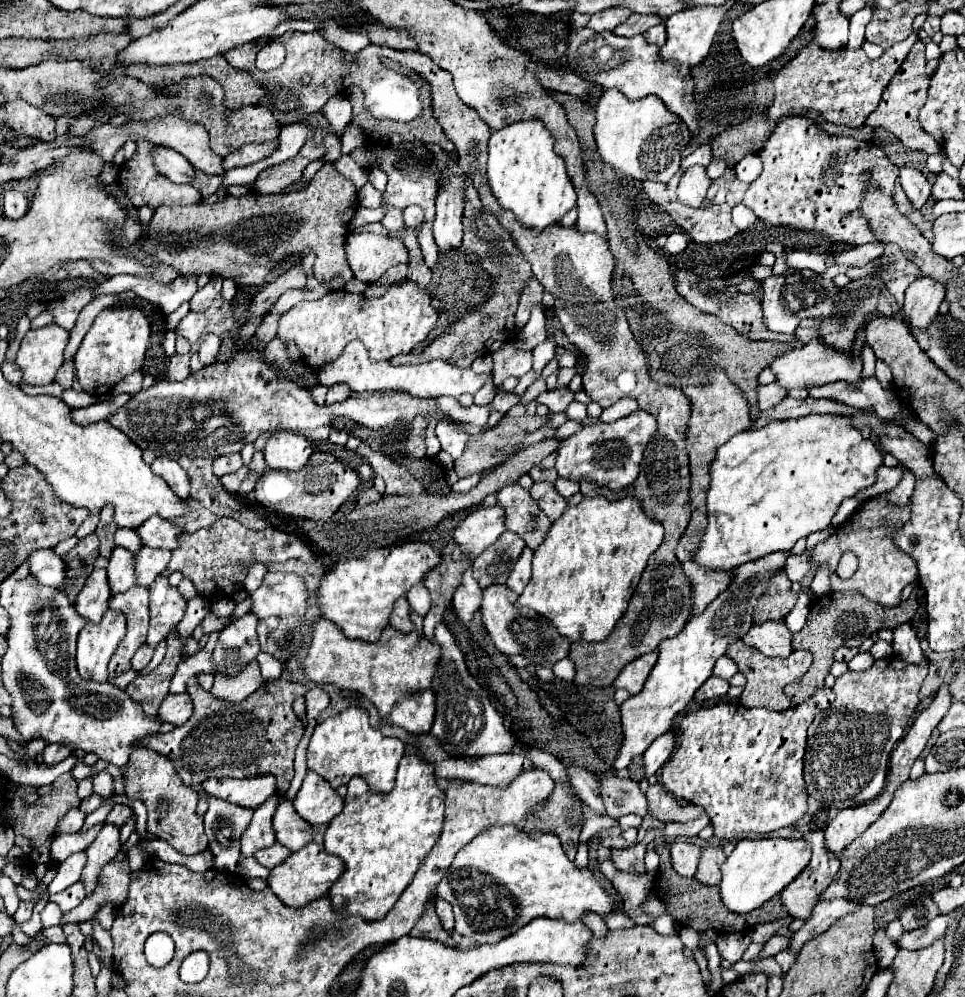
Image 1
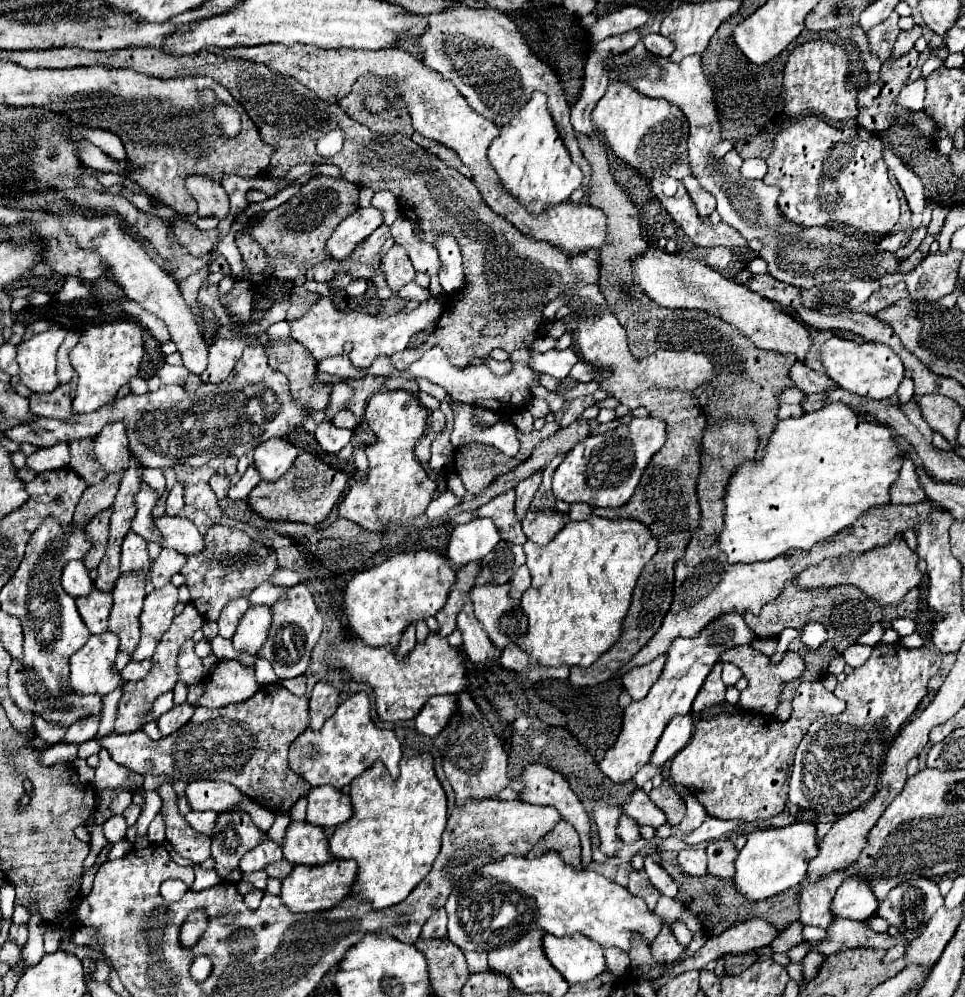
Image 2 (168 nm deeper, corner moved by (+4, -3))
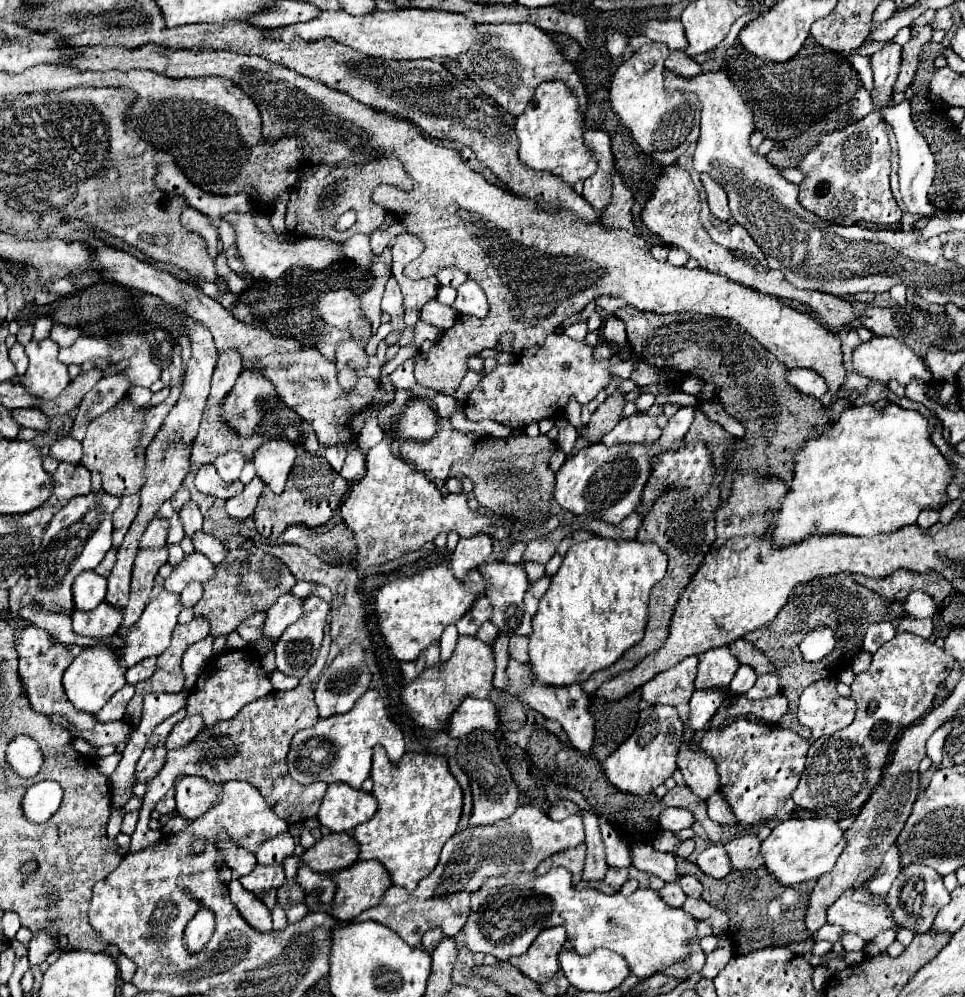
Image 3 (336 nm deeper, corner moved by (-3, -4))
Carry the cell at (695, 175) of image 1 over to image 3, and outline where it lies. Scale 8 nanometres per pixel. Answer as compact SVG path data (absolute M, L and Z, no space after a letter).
M701 173L701 183L705 187L705 193L707 193L707 203L709 203L709 209L711 213L721 219L721 221L727 221L731 217L729 213L729 207L727 207L727 195L723 191L721 185L717 185L709 175L703 175Z

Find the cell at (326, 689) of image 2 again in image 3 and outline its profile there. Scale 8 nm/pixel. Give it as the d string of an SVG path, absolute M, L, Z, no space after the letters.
M351 645L351 647L343 649L331 661L331 665L321 673L319 683L315 687L315 703L319 707L319 717L329 719L333 715L347 713L353 707L353 703L369 689L369 681L371 681L371 675L369 675L369 671L365 667L363 649L359 645Z

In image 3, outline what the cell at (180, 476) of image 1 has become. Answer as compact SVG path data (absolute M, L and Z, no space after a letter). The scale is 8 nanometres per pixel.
M189 499L185 505L183 505L183 509L179 511L179 519L181 519L181 523L183 523L183 529L185 529L185 535L193 535L195 531L199 531L201 529L201 525L203 525L203 515L201 515L201 511L199 511L199 507Z

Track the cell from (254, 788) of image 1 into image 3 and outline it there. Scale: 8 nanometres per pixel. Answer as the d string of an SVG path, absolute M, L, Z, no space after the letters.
M181 777L175 785L175 799L177 799L177 813L189 821L205 815L221 797L223 785L221 783L209 783L207 779L201 777Z

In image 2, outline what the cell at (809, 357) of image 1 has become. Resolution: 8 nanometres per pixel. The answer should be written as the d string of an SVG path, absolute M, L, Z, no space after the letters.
M834 336L828 342L824 342L824 346L820 348L820 360L826 366L828 376L836 384L840 384L840 388L864 398L872 398L872 400L890 398L898 390L904 378L904 366L898 354L894 354L892 348L880 342L856 344L854 340L842 340Z

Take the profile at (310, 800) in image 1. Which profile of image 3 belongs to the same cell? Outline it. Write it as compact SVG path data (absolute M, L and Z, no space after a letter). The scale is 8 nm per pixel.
M333 783L321 803L317 819L329 831L351 831L359 823L369 821L377 811L377 801L371 793L353 789L347 783Z

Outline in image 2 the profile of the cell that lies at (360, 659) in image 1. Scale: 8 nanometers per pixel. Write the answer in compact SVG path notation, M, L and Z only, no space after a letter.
M430 634L426 644L416 644L412 654L406 656L402 662L396 660L392 650L370 648L360 638L336 640L334 646L330 646L328 662L348 670L354 680L370 684L374 688L376 710L380 714L380 720L388 722L412 720L428 702L428 698L436 694L460 694L468 686L466 664L462 654L438 634Z

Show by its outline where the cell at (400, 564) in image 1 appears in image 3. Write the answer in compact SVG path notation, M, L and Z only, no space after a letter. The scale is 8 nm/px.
M447 563L431 565L409 577L389 577L383 587L375 593L375 617L379 631L399 661L415 661L429 643L439 641L443 629L463 617L471 603L487 587L479 571L469 571L469 579L457 581Z

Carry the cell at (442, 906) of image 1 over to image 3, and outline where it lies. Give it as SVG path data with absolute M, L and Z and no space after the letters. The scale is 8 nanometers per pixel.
M433 927L433 929L429 929L425 935L423 935L423 947L427 949L427 951L433 951L435 947L437 947L437 943L441 943L445 939L445 933L439 929L439 927Z

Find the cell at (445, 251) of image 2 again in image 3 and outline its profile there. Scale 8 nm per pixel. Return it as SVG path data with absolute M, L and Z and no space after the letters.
M467 279L461 287L457 287L457 301L455 301L453 309L459 315L475 315L479 319L485 319L485 315L489 313L485 293L471 279Z

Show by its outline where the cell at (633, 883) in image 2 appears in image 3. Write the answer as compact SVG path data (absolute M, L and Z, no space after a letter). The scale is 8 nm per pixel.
M665 883L659 889L659 895L669 907L681 907L683 901L685 901L685 893L681 891L681 887L677 883Z

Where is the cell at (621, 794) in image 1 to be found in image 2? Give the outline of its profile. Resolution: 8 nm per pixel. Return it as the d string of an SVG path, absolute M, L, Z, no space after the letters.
M636 790L630 796L630 802L622 808L622 814L634 818L640 826L648 824L648 826L660 828L666 824L666 814L648 798L644 790Z

